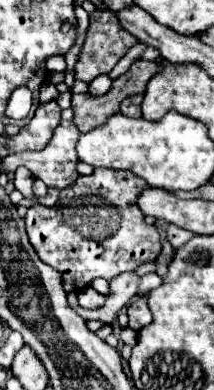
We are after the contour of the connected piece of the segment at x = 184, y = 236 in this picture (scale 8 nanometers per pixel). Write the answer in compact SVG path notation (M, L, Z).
M169 226L169 230L167 230L167 240L173 244L173 248L181 248L185 242L189 242L191 238L193 238L195 234L193 232L187 232L187 230L183 230L183 228L179 228L179 226Z

